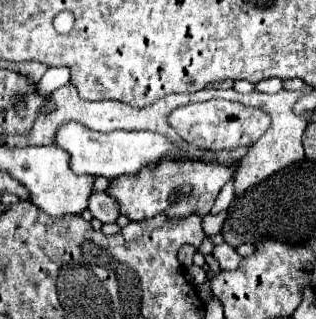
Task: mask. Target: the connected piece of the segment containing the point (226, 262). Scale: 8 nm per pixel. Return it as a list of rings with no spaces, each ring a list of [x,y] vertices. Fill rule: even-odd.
[[[227,243],[217,245],[217,247],[213,249],[213,255],[215,255],[215,259],[219,261],[221,269],[227,269],[227,271],[235,271],[235,269],[239,269],[241,263],[243,263],[243,257],[241,257],[231,245],[227,245]]]

